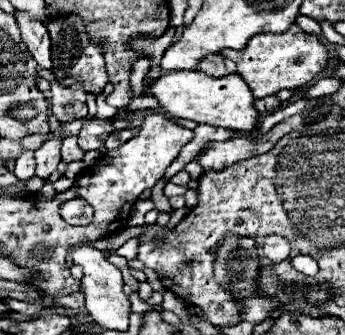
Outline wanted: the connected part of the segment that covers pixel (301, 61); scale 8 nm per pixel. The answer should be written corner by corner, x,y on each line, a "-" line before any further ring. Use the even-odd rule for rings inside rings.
294,23
284,33
256,35
248,41
248,45
242,51
222,49
220,55
228,57
236,63
236,67
238,67
236,73
248,83
248,87
256,99
262,99
266,95
274,95
280,89
306,87
328,63
326,45
316,35
302,31
298,27
298,23

